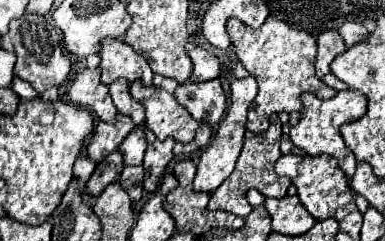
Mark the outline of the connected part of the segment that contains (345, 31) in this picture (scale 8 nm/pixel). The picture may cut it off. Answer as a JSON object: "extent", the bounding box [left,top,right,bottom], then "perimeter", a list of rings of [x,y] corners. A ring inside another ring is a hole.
{"extent":[339,22,369,48],"perimeter":[[[345,22],[345,24],[339,28],[339,34],[343,36],[347,48],[359,44],[361,40],[365,40],[365,38],[369,36],[367,28],[365,28],[363,24],[359,24],[359,22]]]}

